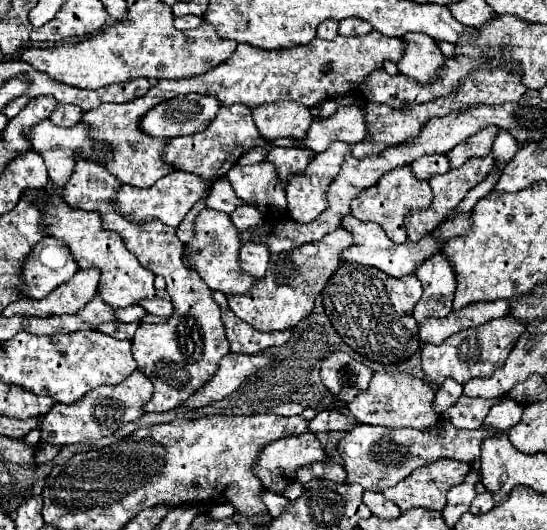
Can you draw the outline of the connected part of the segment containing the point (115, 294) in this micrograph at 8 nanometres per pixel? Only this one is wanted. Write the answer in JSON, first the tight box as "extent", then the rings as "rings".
{"extent":[44,190,156,308],"rings":[[[46,190],[46,192],[50,194],[48,208],[44,204],[44,224],[48,226],[48,234],[68,244],[68,248],[72,250],[72,256],[80,264],[80,268],[94,266],[102,272],[100,284],[98,284],[98,294],[106,304],[110,304],[114,308],[124,308],[124,306],[132,306],[132,304],[138,304],[140,300],[156,296],[154,274],[140,266],[136,256],[126,250],[122,238],[116,232],[108,232],[102,228],[100,216],[96,212],[84,212],[84,210],[70,208],[60,198],[58,190]]]}

